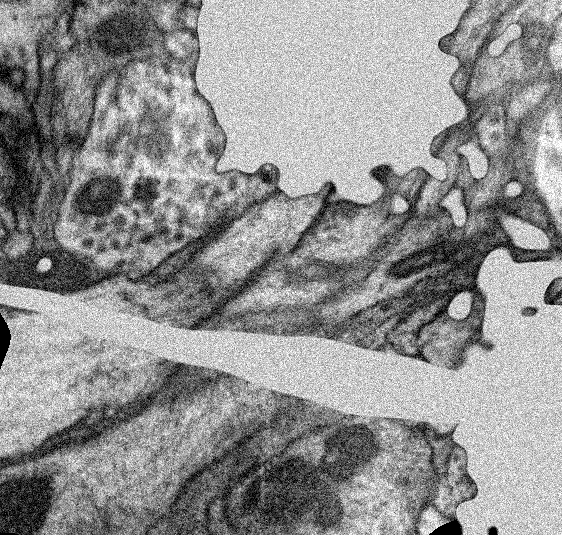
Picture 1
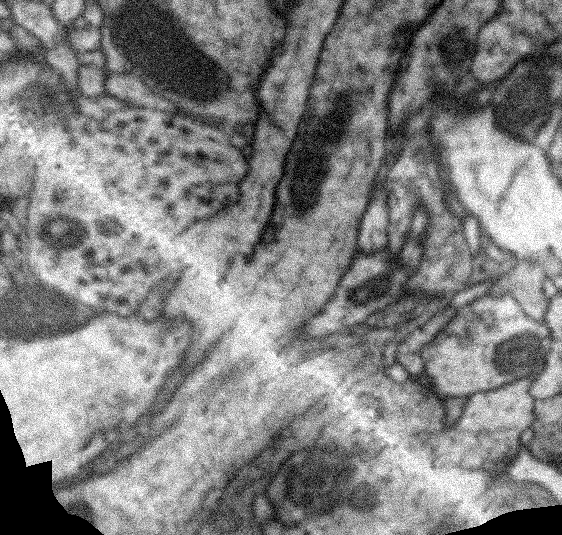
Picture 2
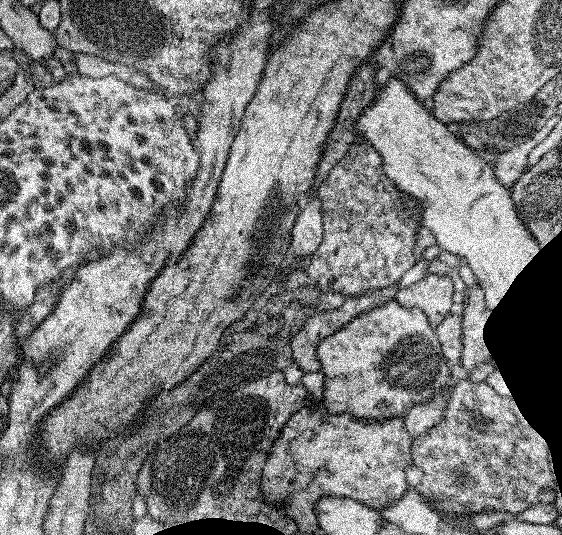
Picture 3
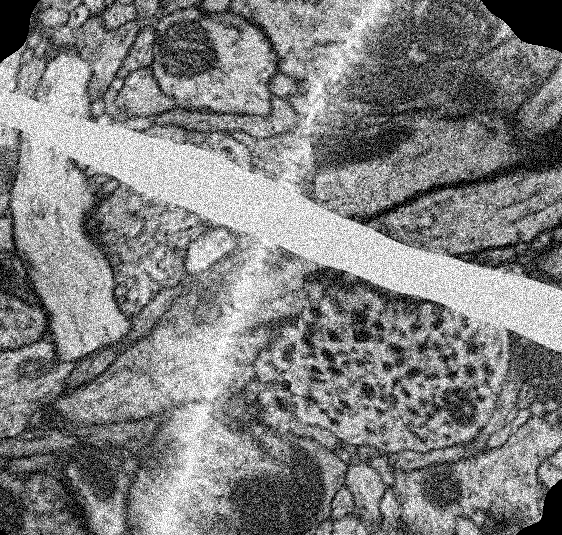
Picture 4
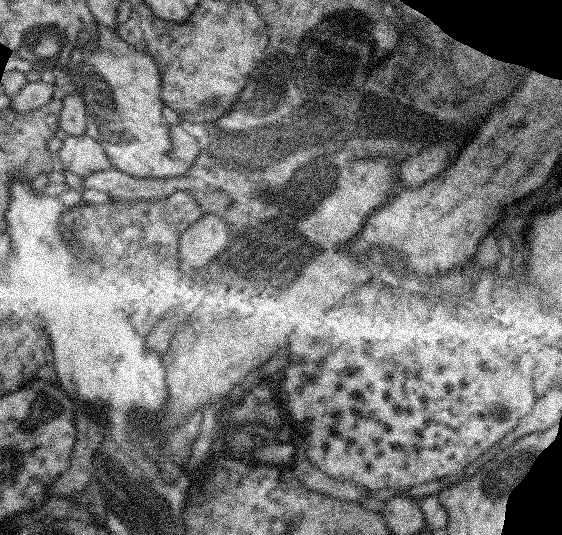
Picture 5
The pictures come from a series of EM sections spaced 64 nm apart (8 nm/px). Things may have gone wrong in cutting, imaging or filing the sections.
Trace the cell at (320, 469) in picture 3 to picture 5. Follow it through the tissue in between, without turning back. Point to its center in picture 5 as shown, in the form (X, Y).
(203, 65)

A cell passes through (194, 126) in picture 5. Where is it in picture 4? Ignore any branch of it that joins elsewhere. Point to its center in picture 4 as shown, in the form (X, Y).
(300, 102)

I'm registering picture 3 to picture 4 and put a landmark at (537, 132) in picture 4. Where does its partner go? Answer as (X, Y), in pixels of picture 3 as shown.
(81, 433)

